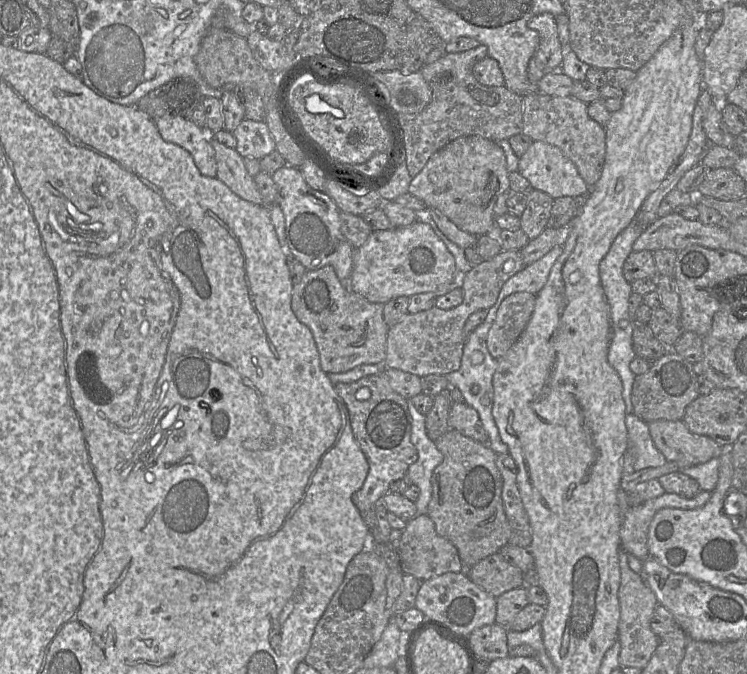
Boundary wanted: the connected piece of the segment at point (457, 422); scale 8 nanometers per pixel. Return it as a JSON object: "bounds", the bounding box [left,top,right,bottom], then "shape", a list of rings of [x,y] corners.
{"bounds":[448,402,488,444],"shape":[[[465,402],[451,404],[448,426],[482,444],[488,443],[488,434],[483,428],[478,412]]]}

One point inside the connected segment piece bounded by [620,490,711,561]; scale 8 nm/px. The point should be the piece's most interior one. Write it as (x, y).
(635, 523)

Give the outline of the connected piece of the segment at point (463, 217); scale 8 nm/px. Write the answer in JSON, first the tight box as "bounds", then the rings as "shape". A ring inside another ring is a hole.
{"bounds":[408,135,510,236],"shape":[[[476,135],[459,137],[435,152],[423,169],[412,178],[408,189],[411,195],[424,202],[428,208],[441,212],[459,229],[476,236],[496,234],[494,206],[498,197],[507,191],[510,189],[503,149],[495,141]]]}

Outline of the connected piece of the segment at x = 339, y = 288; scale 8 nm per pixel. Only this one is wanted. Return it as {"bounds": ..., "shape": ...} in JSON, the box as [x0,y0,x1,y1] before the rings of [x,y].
{"bounds":[291,265,389,374],"shape":[[[330,265],[318,270],[306,270],[301,281],[293,286],[291,297],[292,311],[310,329],[319,352],[320,367],[326,374],[347,372],[362,364],[383,364],[389,329],[383,320],[383,305],[371,303],[354,293],[349,286],[341,283]]]}

